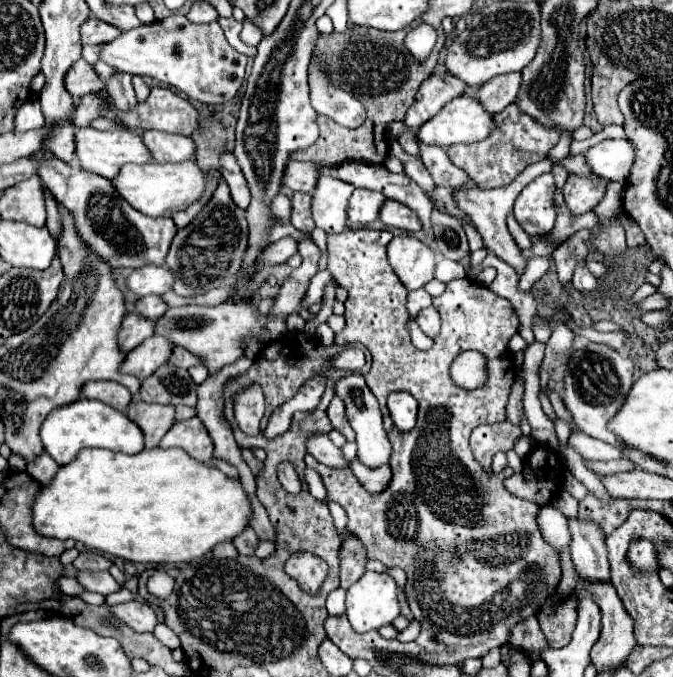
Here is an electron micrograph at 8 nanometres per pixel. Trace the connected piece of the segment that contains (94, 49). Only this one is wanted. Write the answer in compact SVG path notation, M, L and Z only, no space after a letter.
M84 45L82 48L82 58L88 61L91 65L98 62L102 46L99 45Z

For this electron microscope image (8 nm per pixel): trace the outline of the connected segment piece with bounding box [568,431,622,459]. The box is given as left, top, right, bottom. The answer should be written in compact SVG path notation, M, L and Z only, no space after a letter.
M570 433L568 437L568 445L572 449L576 449L584 459L592 459L592 457L614 457L614 459L620 459L622 457L622 451L612 447L610 443L604 443L604 441L598 441L590 435L584 435L584 433Z

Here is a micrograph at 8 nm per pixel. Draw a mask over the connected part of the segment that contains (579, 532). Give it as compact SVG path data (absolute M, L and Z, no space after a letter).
M582 519L568 521L572 533L572 559L584 579L610 581L606 541L598 525Z

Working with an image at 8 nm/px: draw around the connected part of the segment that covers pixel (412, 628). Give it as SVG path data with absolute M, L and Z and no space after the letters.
M412 621L404 631L400 631L396 635L396 639L398 641L414 641L418 637L418 633L420 633L420 623L418 621Z

